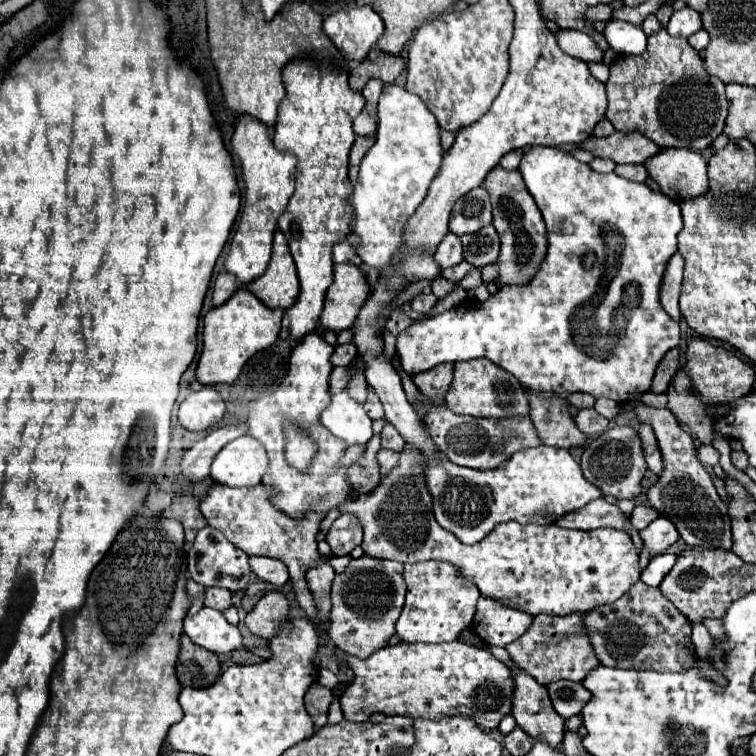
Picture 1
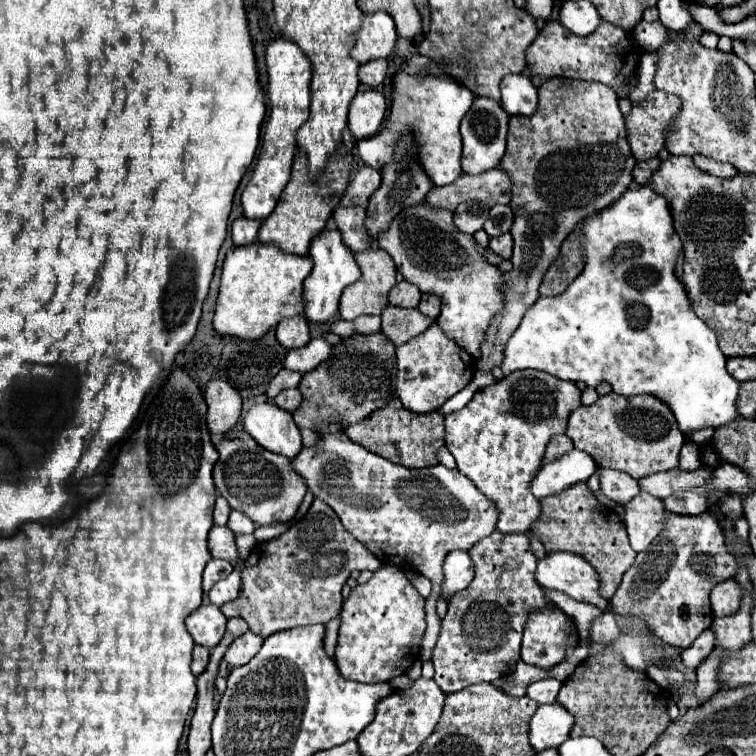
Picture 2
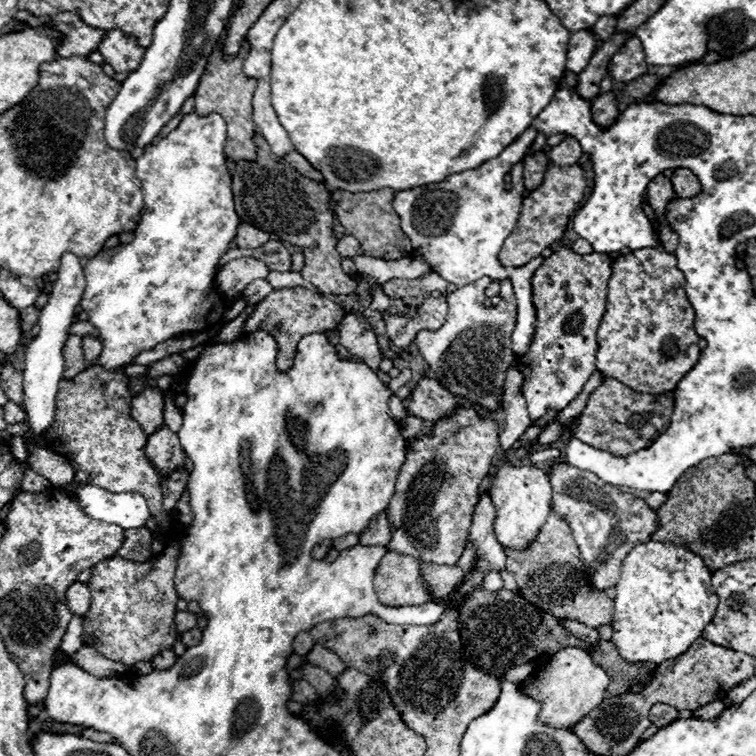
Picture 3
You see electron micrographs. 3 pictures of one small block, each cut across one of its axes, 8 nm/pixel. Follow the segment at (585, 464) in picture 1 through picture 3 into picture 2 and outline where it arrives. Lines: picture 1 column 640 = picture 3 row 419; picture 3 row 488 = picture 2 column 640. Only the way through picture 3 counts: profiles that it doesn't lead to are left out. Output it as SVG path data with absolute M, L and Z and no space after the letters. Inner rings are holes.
M616 392L600 396L590 406L576 408L570 414L566 436L574 442L574 448L590 454L600 468L622 470L636 480L654 472L676 468L680 448L686 440L676 426L672 410L668 410L664 402L652 398L650 394L626 398Z

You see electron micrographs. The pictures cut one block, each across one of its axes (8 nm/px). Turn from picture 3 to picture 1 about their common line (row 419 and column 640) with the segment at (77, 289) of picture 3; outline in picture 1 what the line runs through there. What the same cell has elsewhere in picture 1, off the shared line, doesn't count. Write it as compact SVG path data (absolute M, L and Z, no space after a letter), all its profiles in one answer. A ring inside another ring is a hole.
M610 20L604 36L610 48L618 54L642 54L646 50L646 34L640 26L622 20Z

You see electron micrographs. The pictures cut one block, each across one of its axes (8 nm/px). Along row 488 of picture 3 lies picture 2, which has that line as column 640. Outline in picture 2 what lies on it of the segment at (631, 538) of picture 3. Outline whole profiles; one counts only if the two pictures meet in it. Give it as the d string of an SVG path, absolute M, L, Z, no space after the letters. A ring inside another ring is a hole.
M668 512L664 532L636 556L632 568L610 598L612 610L622 618L636 616L670 646L690 648L692 642L710 628L710 590L716 582L736 576L736 558L726 548L718 522L704 512L702 516L678 516Z

